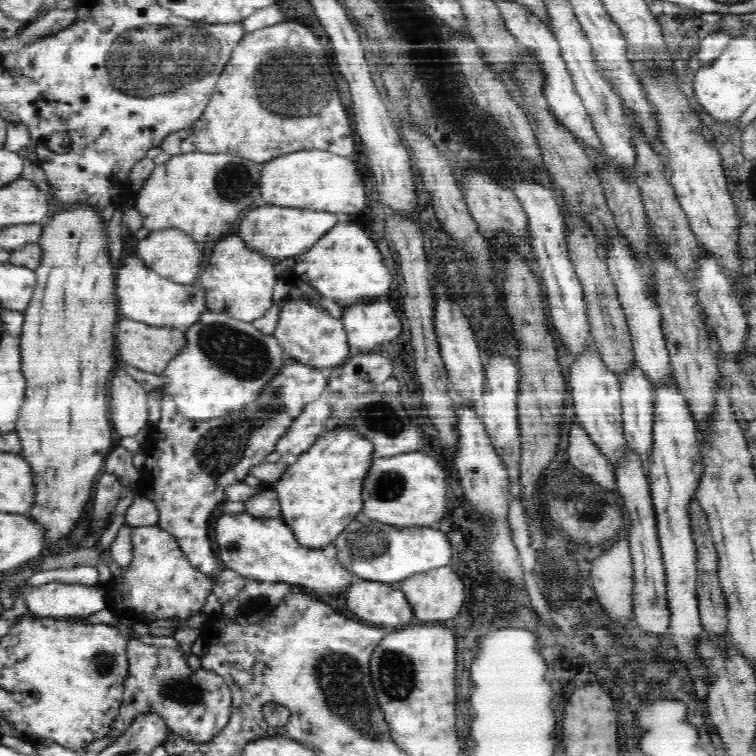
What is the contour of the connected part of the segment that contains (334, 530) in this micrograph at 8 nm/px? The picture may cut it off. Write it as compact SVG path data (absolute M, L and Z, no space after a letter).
M354 424L324 431L306 452L291 459L285 473L274 484L274 491L281 504L282 520L296 531L300 544L310 547L324 547L332 544L340 532L356 520L358 514L362 514L364 480L368 478L375 459L375 445L372 440L364 436L364 433L358 431Z

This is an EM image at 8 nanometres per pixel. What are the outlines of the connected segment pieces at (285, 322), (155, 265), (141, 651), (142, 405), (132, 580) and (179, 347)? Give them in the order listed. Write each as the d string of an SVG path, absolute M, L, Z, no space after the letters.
M296 293L284 303L273 336L280 342L283 351L297 364L316 371L327 373L328 370L344 367L351 358L347 332L342 321L312 306L310 301Z
M178 230L151 232L144 240L138 242L136 252L136 257L146 268L162 278L184 286L197 285L200 267L205 264L201 245Z
M128 640L127 657L129 662L129 674L124 684L123 701L116 716L108 727L106 738L115 741L120 738L127 728L134 724L138 716L155 714L159 716L172 729L173 734L190 744L206 744L226 728L233 714L232 689L218 673L206 669L200 665L198 668L190 668L186 654L179 648L157 648L148 646L138 640Z
M125 369L118 370L118 388L110 388L110 421L122 438L149 427L148 390Z
M157 525L132 527L131 545L129 563L121 565L118 574L101 587L106 612L130 624L134 621L174 624L203 612L208 596L213 594L213 581L189 563L174 535Z
M121 318L117 324L119 350L122 360L148 373L161 376L172 361L180 353L187 350L188 337L185 332L170 330L169 328L152 328L142 323Z

